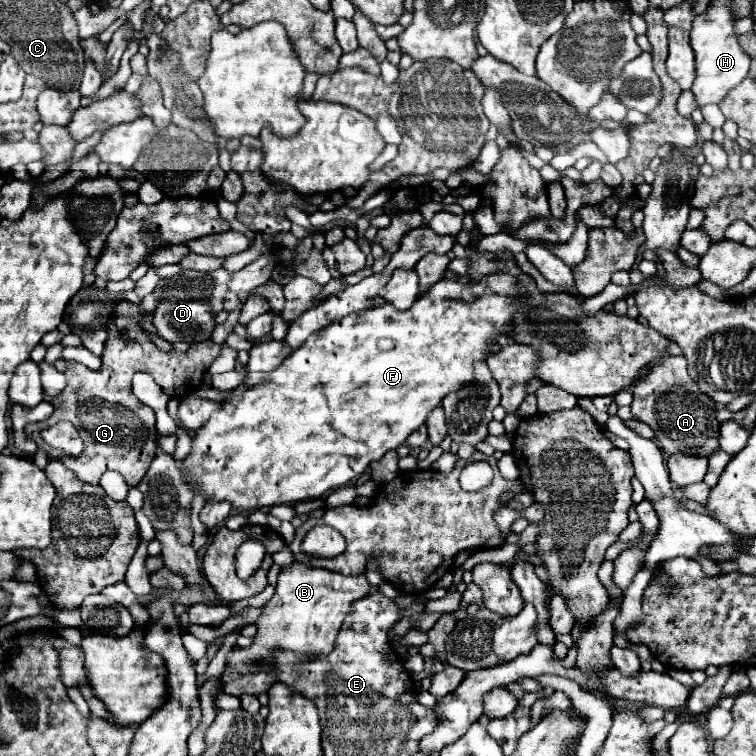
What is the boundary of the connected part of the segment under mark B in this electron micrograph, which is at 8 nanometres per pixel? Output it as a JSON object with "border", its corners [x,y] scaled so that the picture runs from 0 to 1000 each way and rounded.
{"border":[[[394,745],[373,750],[365,784],[360,795],[347,803],[347,813],[339,821],[341,840],[336,851],[328,858],[310,858],[310,864],[302,864],[299,877],[315,885],[315,890],[331,890],[339,888],[341,874],[354,872],[362,858],[386,858],[399,872],[415,864],[437,864],[466,798],[484,790],[487,782],[489,771],[481,761],[450,761]]]}

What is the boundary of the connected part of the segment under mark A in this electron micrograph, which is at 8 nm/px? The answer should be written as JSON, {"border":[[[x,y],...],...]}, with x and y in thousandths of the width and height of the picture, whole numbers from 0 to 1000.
{"border":[[[881,472],[876,483],[865,485],[839,509],[836,549],[865,570],[868,586],[881,602],[905,599],[915,604],[937,604],[950,597],[952,557],[947,554],[950,533],[929,520],[910,499],[905,472]]]}

